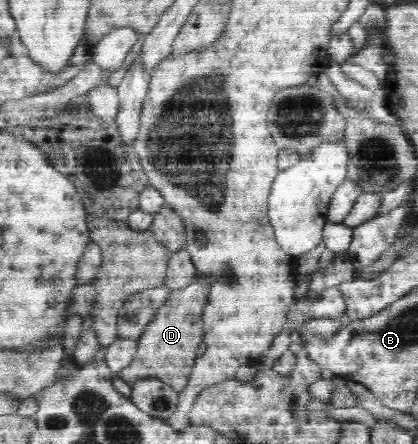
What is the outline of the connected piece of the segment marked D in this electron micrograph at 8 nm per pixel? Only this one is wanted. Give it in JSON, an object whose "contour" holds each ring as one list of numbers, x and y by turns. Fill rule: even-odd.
{"contour":[[206,270,198,272,188,286,171,291,168,301,158,308,153,321,149,322,137,340,137,351,132,362,116,372,116,380,127,384,142,378,156,377,172,386,174,390,182,390,189,382,198,356,196,350,206,334,203,316,210,300,212,284,214,284,212,271]]}

